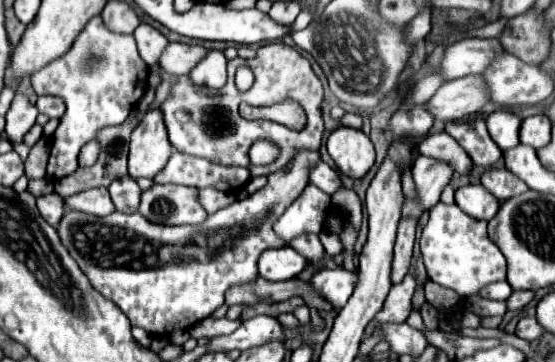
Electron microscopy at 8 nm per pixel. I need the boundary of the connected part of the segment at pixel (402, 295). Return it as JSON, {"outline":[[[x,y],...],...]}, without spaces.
{"outline":[[[407,274],[401,284],[397,284],[397,286],[391,288],[391,292],[389,292],[389,296],[387,296],[381,312],[369,324],[369,328],[367,328],[367,332],[364,334],[365,338],[369,338],[372,335],[373,328],[379,320],[387,320],[387,322],[405,322],[407,320],[407,316],[413,310],[411,296],[415,292],[415,286],[417,286],[415,278],[411,274]]]}

